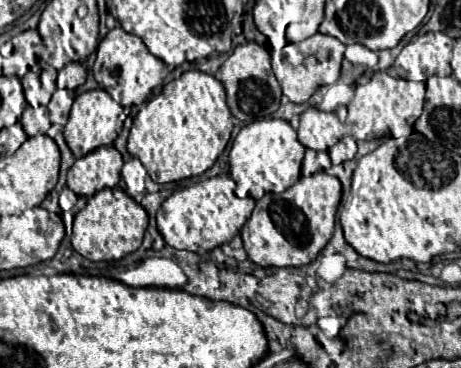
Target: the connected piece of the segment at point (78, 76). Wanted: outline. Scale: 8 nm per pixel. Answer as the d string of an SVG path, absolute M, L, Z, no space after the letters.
M77 62L67 64L59 76L57 76L57 88L69 88L75 90L77 86L81 86L85 82L85 68Z

